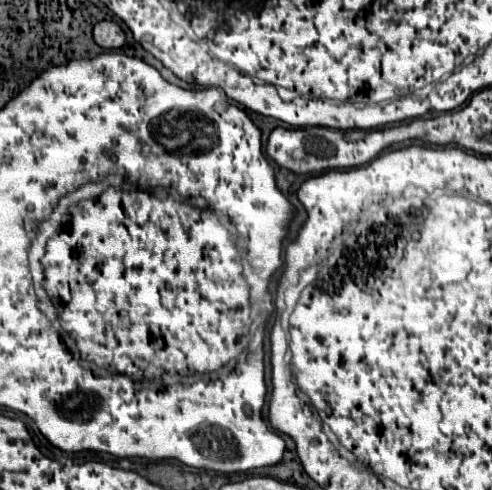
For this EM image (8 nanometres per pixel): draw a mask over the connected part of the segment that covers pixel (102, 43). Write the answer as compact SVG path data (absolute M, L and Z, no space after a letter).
M102 20L94 24L94 42L104 50L116 50L124 44L124 32L116 22Z

